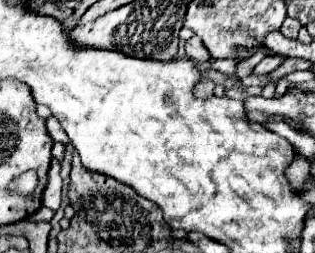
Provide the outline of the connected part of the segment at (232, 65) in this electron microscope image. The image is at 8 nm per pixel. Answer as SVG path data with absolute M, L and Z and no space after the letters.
M211 58L209 62L210 62L210 65L215 70L226 74L229 77L229 79L233 81L234 85L240 86L242 84L241 80L238 79L238 77L236 77L236 74L235 74L236 64L237 64L235 60L231 60L231 59L215 60Z

